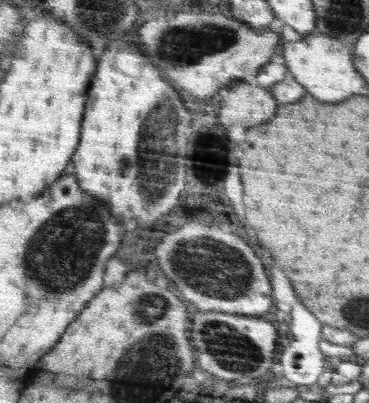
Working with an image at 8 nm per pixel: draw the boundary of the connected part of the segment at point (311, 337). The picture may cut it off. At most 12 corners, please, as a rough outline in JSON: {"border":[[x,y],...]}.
{"border":[[294,303],[276,369],[294,387],[324,371],[323,324]]}

